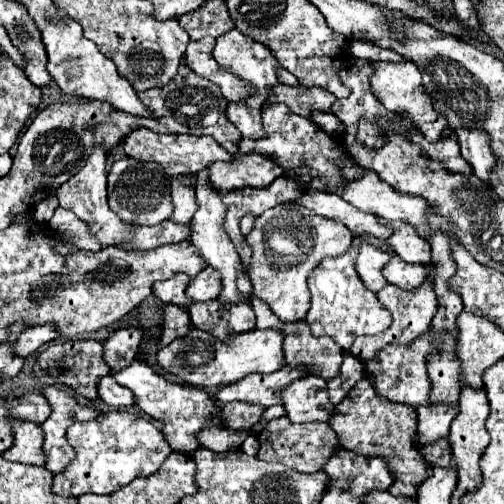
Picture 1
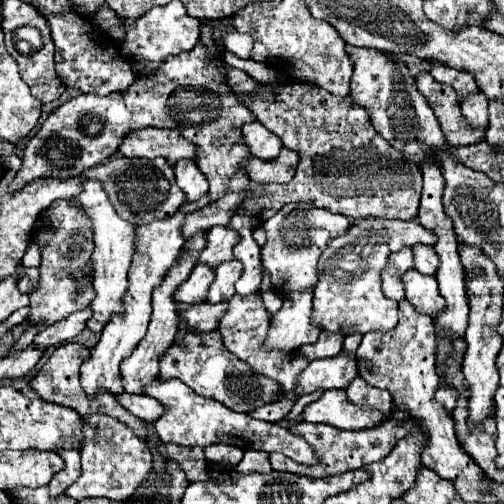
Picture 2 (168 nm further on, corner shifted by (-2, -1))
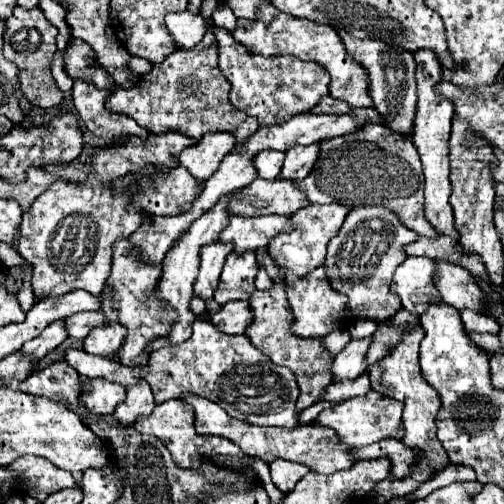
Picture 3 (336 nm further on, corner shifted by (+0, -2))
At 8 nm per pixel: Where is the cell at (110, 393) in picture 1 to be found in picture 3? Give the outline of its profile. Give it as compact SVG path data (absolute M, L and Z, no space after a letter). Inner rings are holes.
M168 400L162 404L156 404L152 414L148 414L148 418L140 418L134 424L136 430L140 430L142 434L152 434L156 438L160 438L174 462L182 468L198 468L200 472L208 474L210 482L224 482L224 484L232 484L234 488L252 488L254 482L260 482L258 476L248 468L244 454L238 446L234 446L230 440L220 438L220 436L196 436L194 430L194 412L186 402L180 400Z

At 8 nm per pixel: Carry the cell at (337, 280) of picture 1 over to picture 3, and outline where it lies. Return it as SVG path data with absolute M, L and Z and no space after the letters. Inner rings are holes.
M364 206L350 210L340 232L328 242L328 254L324 260L330 286L348 298L346 314L350 318L368 318L382 322L402 308L400 298L390 294L388 288L392 284L392 274L396 266L406 258L402 246L414 242L416 238L418 234L402 226L388 208Z

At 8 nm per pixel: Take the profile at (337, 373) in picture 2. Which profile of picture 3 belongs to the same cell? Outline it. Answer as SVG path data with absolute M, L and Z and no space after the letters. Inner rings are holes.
M370 338L362 340L350 340L350 344L334 356L332 360L332 382L342 382L342 380L354 380L360 374L366 372L364 356L370 346Z

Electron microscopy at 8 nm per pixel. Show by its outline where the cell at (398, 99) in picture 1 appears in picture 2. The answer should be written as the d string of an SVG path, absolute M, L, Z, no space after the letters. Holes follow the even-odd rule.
M422 71L418 75L416 85L420 93L426 97L428 105L434 109L438 123L450 145L462 147L462 145L480 143L486 139L486 129L472 127L466 121L466 117L460 113L460 103L454 87L434 81L434 77L428 71Z

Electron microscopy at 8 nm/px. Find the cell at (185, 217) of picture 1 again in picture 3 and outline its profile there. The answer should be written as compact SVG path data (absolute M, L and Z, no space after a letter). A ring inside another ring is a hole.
M228 132L206 134L196 146L184 148L178 160L180 166L188 168L198 182L204 182L218 170L224 154L228 154L232 146L234 146L234 136Z

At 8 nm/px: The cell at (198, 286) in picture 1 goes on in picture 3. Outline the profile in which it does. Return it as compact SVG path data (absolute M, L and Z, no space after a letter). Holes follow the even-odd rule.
M244 252L242 256L230 254L226 258L220 284L214 292L214 300L218 304L226 304L230 300L246 300L254 290L254 278L258 274L258 262L254 252Z

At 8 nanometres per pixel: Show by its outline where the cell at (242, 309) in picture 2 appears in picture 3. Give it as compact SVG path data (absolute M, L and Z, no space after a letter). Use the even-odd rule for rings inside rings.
M266 254L264 256L266 262L266 270L270 274L270 278L274 280L274 288L260 292L254 290L248 298L250 310L252 310L252 324L246 328L246 336L248 340L260 348L260 352L264 356L268 356L276 366L286 366L294 372L298 388L300 388L300 396L296 402L296 410L304 410L308 406L312 406L320 394L324 392L324 388L328 384L332 384L332 374L330 374L330 364L332 364L332 356L324 350L324 346L320 344L320 338L298 338L290 332L290 322L292 322L292 314L290 314L290 306L288 300L284 296L284 276L280 274L278 266L272 262L272 258Z

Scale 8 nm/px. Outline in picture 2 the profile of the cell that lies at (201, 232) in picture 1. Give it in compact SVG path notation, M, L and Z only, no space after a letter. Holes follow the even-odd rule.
M198 41L192 51L180 53L176 57L166 57L164 65L156 73L146 73L146 75L136 77L136 81L130 85L130 89L126 89L124 93L110 93L106 97L84 93L84 95L78 95L78 97L66 101L62 107L58 107L44 121L38 135L30 139L24 159L22 159L24 165L18 171L18 175L10 187L20 189L24 183L30 183L36 179L46 179L46 177L62 179L62 181L78 177L86 169L108 159L118 149L118 145L122 143L122 137L128 131L142 129L142 127L168 127L168 129L176 127L184 139L188 139L190 143L196 145L196 165L206 175L206 179L210 183L210 197L214 197L214 201L216 201L230 191L246 189L246 185L250 185L244 163L252 155L250 155L248 145L244 143L242 125L252 123L252 121L256 121L254 113L250 113L250 109L240 105L240 101L236 99L236 95L232 93L232 89L226 83L226 73L214 65L212 53L208 51L208 47L202 41Z

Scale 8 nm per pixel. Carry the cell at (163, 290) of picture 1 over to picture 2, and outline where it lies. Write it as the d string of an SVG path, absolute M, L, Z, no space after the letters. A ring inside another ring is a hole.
M196 265L194 271L190 273L190 279L186 279L174 293L174 299L178 303L204 303L212 281L214 281L214 267Z

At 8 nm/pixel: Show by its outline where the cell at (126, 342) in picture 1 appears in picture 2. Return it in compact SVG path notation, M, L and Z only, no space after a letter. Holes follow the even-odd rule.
M202 195L198 201L192 203L184 203L170 219L160 219L160 221L152 221L146 225L138 225L136 227L136 251L132 257L132 265L128 271L128 293L124 297L124 307L126 313L120 317L112 317L112 321L104 327L100 341L96 343L94 349L90 349L90 357L82 363L80 367L80 381L82 381L82 389L84 393L94 399L96 395L102 393L110 393L110 395L118 395L122 393L122 375L120 375L120 363L124 357L128 357L134 347L138 345L138 341L144 337L146 329L148 329L148 321L150 321L150 295L152 291L164 281L166 273L170 271L170 267L174 265L174 259L178 257L182 245L184 245L184 235L182 235L182 225L184 225L184 217L188 213L194 213L206 205L210 205L212 199L210 195Z

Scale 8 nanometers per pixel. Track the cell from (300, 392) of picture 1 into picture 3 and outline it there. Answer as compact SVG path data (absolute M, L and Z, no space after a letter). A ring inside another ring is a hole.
M370 390L364 396L350 398L350 400L344 400L340 404L332 406L332 408L322 410L312 424L328 426L328 428L336 430L340 442L344 442L348 446L362 448L362 446L374 444L374 442L384 440L384 438L398 438L400 440L402 434L404 434L404 428L402 428L402 408L404 408L404 404L400 404L398 400L384 398L378 392Z

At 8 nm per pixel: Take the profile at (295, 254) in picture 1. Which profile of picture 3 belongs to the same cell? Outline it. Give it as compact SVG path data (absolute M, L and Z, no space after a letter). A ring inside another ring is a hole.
M334 202L334 204L308 204L296 214L290 214L288 220L294 224L294 230L276 234L276 238L268 242L268 254L272 256L276 266L280 266L280 272L304 276L304 274L310 274L314 268L322 266L324 256L326 256L326 244L330 238L338 234L348 212L350 212L348 206Z

